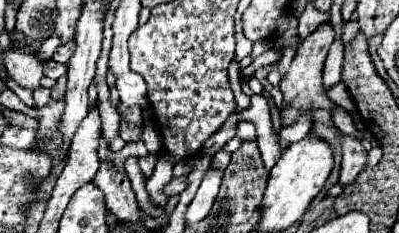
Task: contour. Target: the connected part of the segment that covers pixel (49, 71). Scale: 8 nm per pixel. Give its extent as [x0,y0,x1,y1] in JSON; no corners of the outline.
[44,60,66,80]

